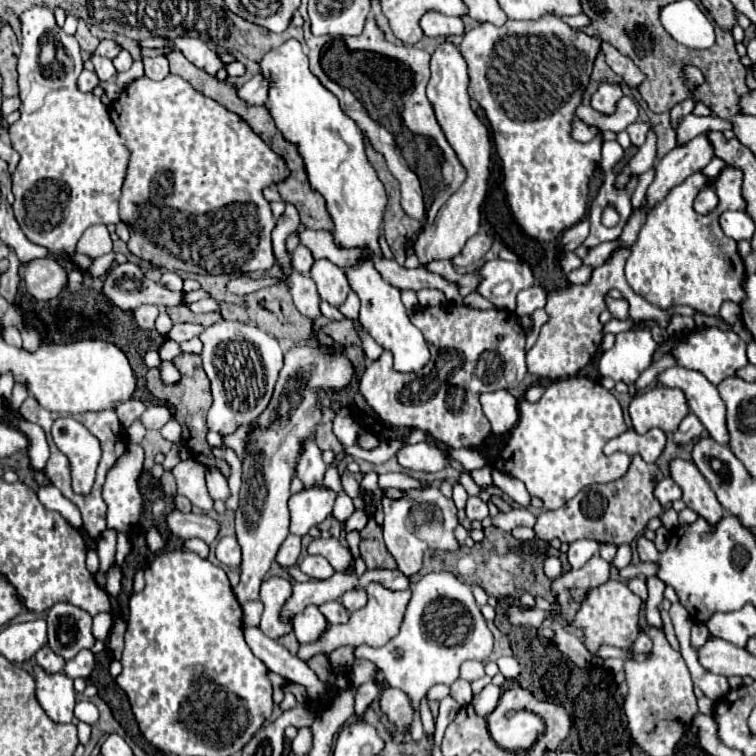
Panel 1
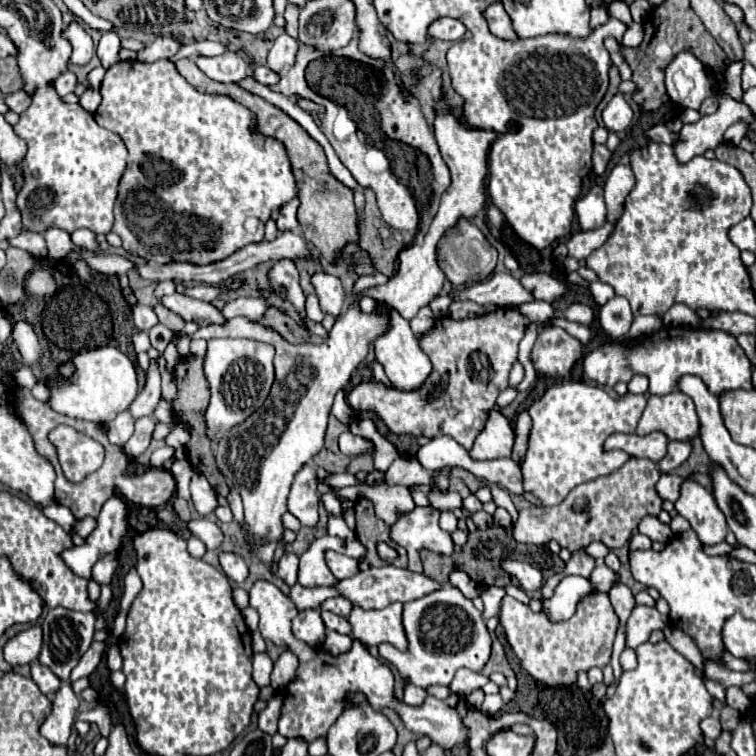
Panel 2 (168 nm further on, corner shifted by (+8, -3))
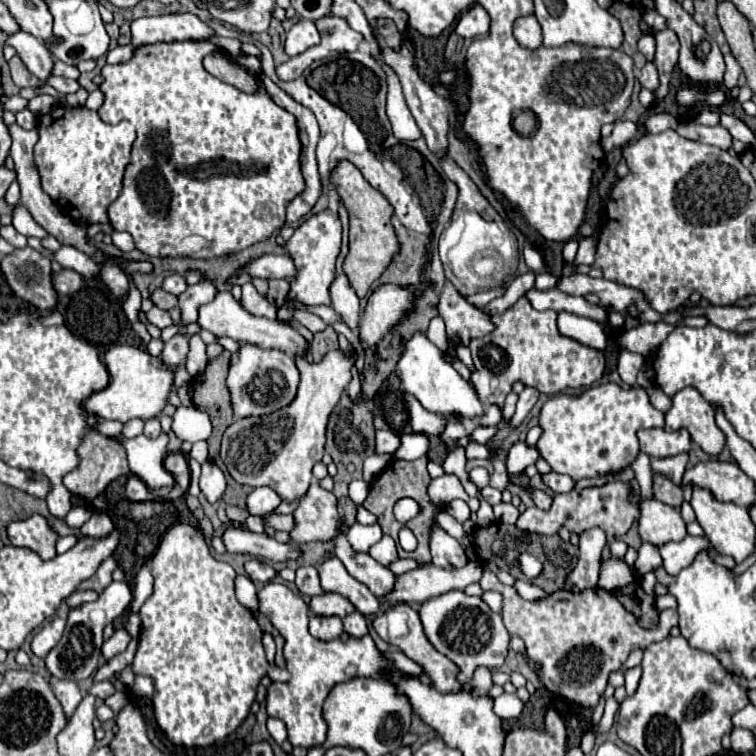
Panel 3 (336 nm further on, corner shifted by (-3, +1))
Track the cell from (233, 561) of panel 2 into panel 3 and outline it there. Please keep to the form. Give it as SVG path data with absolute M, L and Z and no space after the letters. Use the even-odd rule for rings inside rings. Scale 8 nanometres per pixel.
M251 559L245 563L245 573L251 577L251 581L255 583L269 583L275 577L275 569L259 559Z

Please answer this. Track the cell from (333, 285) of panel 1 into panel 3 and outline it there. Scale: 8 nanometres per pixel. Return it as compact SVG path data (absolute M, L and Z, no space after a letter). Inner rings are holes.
M337 275L331 283L331 301L335 313L349 325L349 329L355 331L359 323L359 301L355 289L345 275Z

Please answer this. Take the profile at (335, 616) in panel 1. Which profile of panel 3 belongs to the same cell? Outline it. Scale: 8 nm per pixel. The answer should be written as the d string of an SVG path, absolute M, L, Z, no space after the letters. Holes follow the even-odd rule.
M357 611L347 615L347 617L343 617L343 627L351 637L363 637L363 635L367 635L367 629L369 629L367 619Z

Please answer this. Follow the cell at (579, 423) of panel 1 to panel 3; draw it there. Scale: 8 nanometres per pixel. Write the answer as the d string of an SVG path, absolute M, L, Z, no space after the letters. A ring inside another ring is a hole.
M603 383L579 395L559 393L549 397L541 407L539 425L543 427L543 435L537 443L541 457L555 473L565 473L573 481L579 481L585 477L597 479L605 473L613 475L629 467L639 453L635 433L639 429L663 427L663 413L651 405L643 387L623 389L615 383Z

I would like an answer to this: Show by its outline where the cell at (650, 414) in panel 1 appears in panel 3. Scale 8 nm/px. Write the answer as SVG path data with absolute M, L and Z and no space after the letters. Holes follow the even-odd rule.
M685 387L671 399L671 409L665 413L667 431L687 429L691 441L697 443L705 453L717 455L725 445L723 431L715 425L713 405L703 399L697 389Z

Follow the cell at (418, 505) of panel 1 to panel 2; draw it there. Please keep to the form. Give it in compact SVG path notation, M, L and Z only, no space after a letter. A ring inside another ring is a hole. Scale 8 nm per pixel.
M416 507L412 513L402 515L396 525L392 525L392 539L408 551L408 569L422 573L420 551L430 549L440 555L452 555L450 533L442 531L438 525L440 511L434 507Z

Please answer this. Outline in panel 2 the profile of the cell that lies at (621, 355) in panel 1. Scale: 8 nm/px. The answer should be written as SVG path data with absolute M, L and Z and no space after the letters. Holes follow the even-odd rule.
M662 327L652 337L642 343L632 345L618 345L608 343L584 359L584 373L588 379L600 385L614 385L618 381L630 381L632 375L640 373L650 379L650 393L664 395L678 389L678 379L682 375L698 375L706 387L720 397L724 391L746 389L752 391L752 365L738 345L736 337L714 331L714 329L682 329L682 327Z

